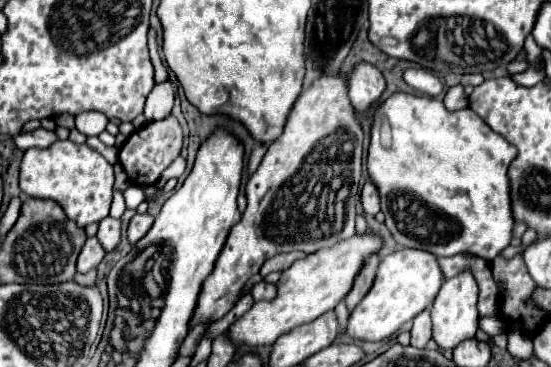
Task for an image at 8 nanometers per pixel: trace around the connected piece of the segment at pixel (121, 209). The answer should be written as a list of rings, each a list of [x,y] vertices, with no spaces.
[[[117,190],[113,191],[113,200],[109,215],[113,218],[120,219],[126,210],[126,204],[123,193]]]

